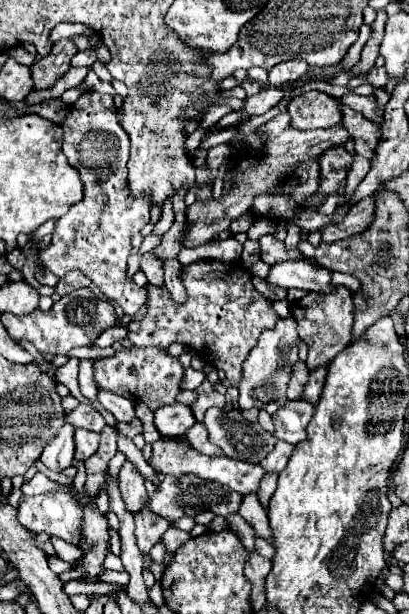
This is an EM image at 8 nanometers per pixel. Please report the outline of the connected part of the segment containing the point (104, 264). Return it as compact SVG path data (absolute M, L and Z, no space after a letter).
M84 92L74 106L70 106L68 114L66 114L66 122L62 126L64 130L64 154L68 158L70 164L74 164L74 168L80 172L80 178L84 182L84 198L74 204L68 214L64 214L58 224L56 230L52 234L52 242L38 250L38 260L40 264L54 272L58 278L62 278L66 272L78 268L82 270L100 290L106 298L118 302L122 306L122 310L130 316L134 316L140 306L148 300L148 292L146 288L138 287L126 276L128 272L128 254L130 254L130 238L140 232L148 222L150 222L150 210L152 210L152 202L150 196L144 194L144 198L134 198L130 188L128 188L128 154L130 154L130 140L126 130L120 126L118 118L116 118L116 108L112 104L112 96L102 94L102 92Z

